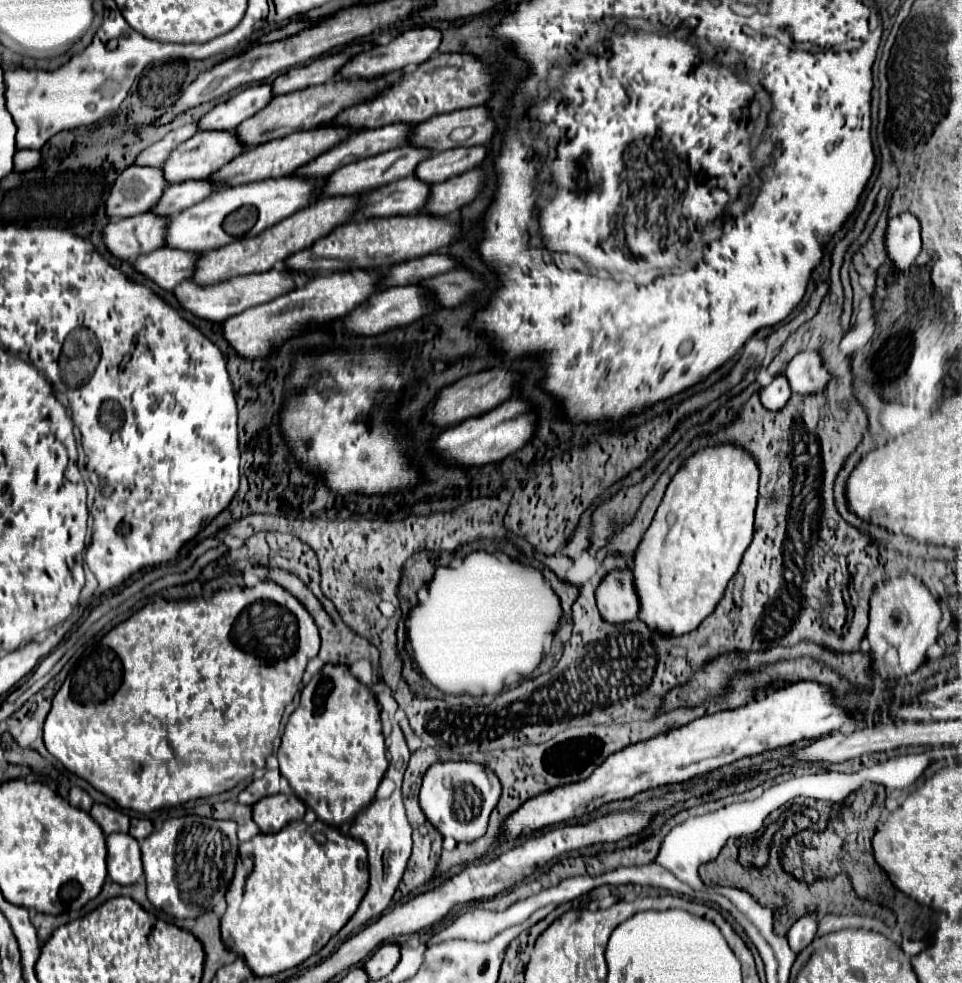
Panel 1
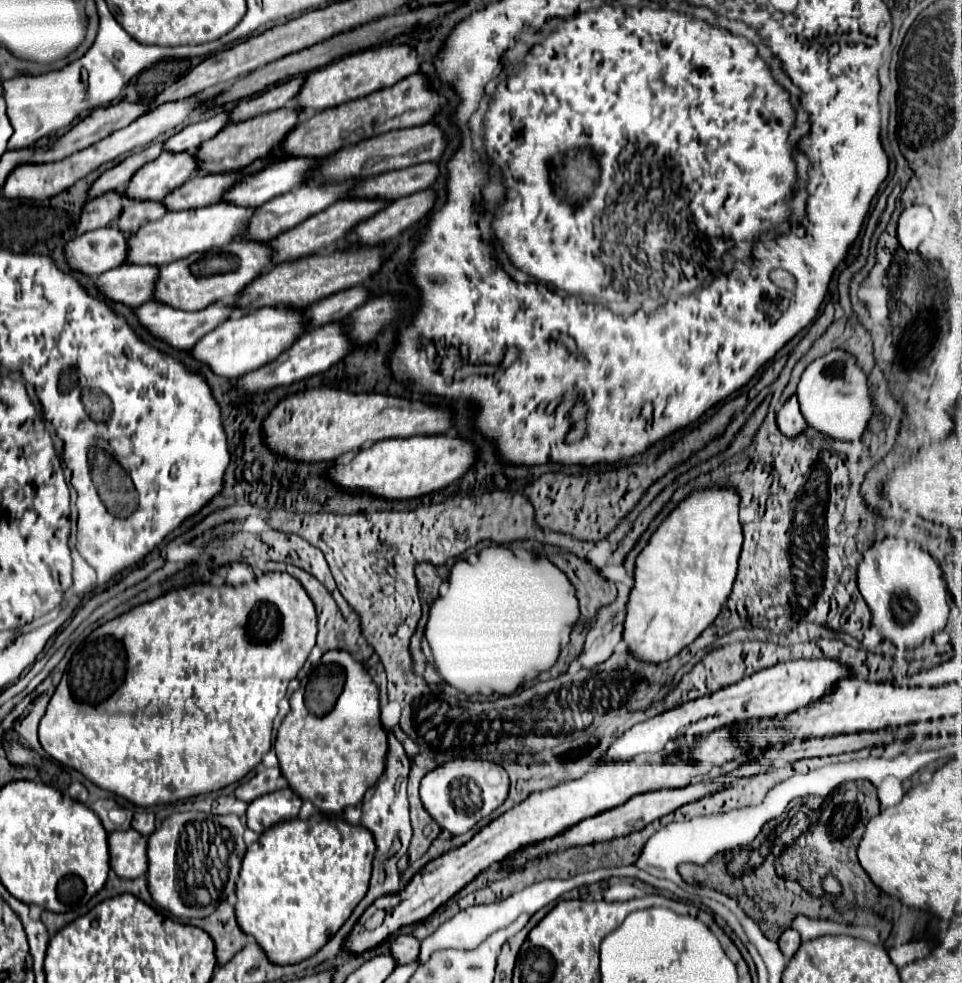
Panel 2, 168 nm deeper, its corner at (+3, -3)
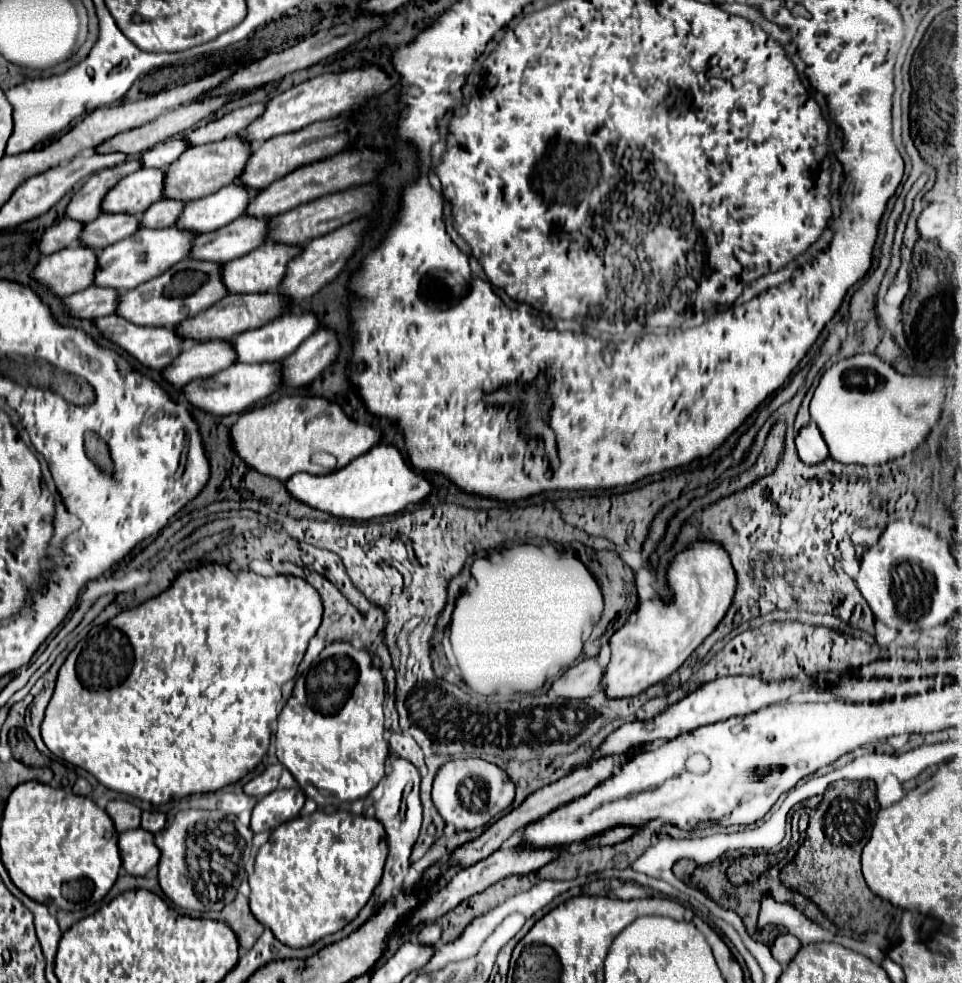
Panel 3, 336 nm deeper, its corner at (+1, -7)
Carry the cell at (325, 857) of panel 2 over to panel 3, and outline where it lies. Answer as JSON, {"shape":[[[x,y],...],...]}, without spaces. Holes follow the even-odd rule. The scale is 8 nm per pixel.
{"shape":[[[315,811],[313,815],[295,817],[295,821],[279,825],[269,835],[269,841],[261,845],[255,857],[255,871],[249,877],[251,913],[259,919],[259,923],[271,929],[275,939],[279,939],[283,945],[293,949],[311,947],[315,941],[337,933],[357,917],[357,913],[369,901],[375,885],[379,883],[385,857],[387,839],[383,825],[375,817],[355,817],[349,811]]]}

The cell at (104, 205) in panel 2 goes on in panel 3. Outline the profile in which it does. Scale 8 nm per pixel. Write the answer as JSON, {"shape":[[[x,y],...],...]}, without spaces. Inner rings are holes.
{"shape":[[[65,217],[63,221],[59,221],[59,225],[53,225],[51,229],[47,229],[43,241],[39,243],[39,249],[43,249],[43,255],[51,255],[65,247],[77,245],[79,237],[83,233],[83,227],[85,227],[85,223]]]}

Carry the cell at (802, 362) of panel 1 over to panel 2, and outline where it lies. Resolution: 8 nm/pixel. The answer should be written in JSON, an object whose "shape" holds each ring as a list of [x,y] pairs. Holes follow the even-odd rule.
{"shape":[[[833,349],[805,369],[797,387],[797,399],[807,423],[815,431],[833,437],[835,441],[859,441],[877,415],[865,371],[857,367],[855,357],[843,349]]]}

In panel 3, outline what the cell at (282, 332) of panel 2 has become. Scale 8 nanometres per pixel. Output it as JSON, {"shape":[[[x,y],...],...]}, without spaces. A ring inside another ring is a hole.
{"shape":[[[187,341],[181,355],[165,369],[165,379],[183,387],[195,379],[207,379],[237,363],[233,341]]]}

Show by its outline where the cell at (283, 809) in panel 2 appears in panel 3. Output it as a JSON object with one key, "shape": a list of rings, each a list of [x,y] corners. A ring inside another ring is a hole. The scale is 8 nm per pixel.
{"shape":[[[275,789],[275,793],[259,799],[251,815],[253,833],[273,831],[283,821],[295,819],[303,809],[305,799],[301,789]]]}

